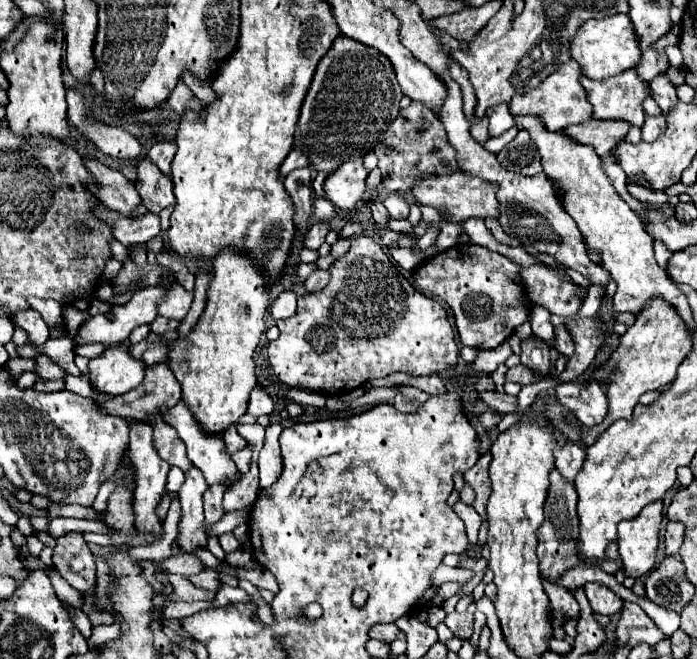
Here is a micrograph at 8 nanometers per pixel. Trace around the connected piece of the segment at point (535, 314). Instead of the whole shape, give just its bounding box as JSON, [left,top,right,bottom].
[531,305,554,346]

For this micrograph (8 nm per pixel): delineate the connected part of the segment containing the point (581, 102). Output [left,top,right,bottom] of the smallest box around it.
[509,59,593,131]

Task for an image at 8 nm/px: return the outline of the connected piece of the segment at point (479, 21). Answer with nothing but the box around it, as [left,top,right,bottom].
[435,1,503,43]

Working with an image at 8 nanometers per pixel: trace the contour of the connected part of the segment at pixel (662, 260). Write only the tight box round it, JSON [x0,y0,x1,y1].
[655,243,673,269]

